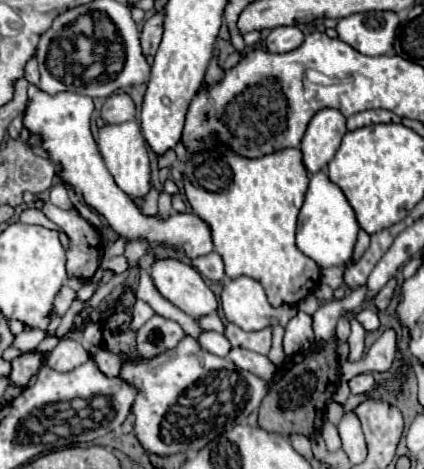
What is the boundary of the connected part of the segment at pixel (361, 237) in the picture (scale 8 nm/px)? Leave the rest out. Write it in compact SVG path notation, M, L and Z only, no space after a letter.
M359 230L358 238L354 247L354 252L352 254L352 258L349 262L347 262L346 266L350 266L356 263L363 253L366 251L370 244L370 235L368 235L364 230Z

